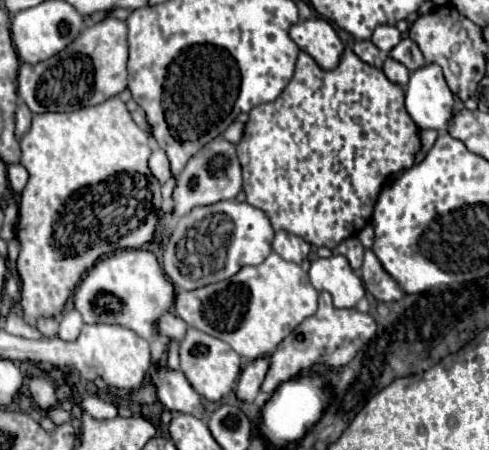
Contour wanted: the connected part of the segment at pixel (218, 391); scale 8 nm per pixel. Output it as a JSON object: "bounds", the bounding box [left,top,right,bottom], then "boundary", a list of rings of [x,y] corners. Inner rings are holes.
{"bounds":[179,327,241,401],"boundary":[[[193,327],[187,329],[187,335],[179,345],[179,357],[181,357],[181,371],[185,373],[187,381],[207,401],[221,401],[221,397],[235,387],[241,373],[241,357],[225,341],[211,337],[203,331],[197,331]]]}

